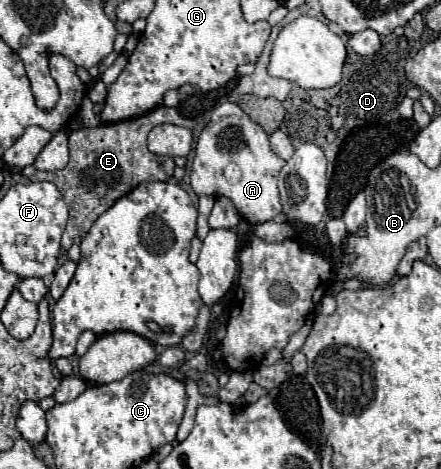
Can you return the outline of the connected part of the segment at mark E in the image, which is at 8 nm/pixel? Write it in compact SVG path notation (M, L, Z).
M157 107L151 113L119 123L103 123L97 127L85 127L81 131L73 131L69 135L69 163L53 171L51 175L41 173L35 165L23 169L23 175L29 181L51 181L63 195L69 207L69 221L63 233L61 251L67 253L73 243L81 243L81 239L89 233L95 219L113 207L121 197L131 193L139 183L145 181L169 181L175 169L171 157L155 155L147 149L147 133L163 123L175 124L189 129L195 127L195 119L183 117L175 107Z

